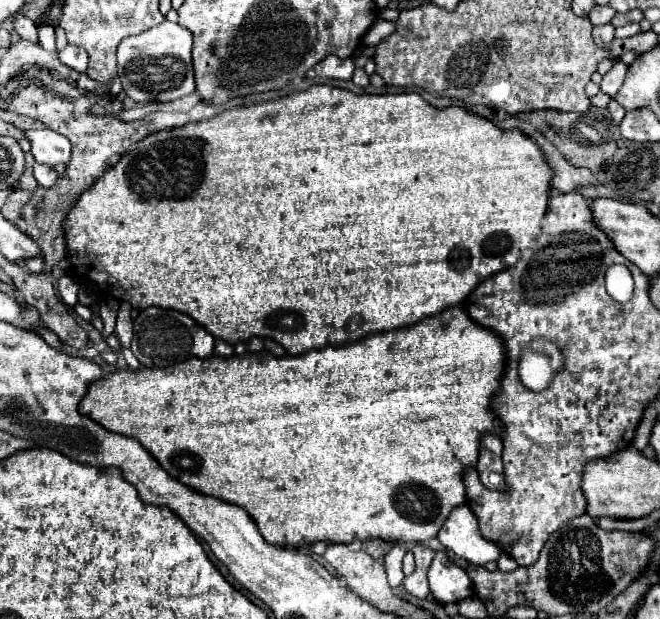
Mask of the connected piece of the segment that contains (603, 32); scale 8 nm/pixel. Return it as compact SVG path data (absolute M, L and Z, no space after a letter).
M608 23L608 25L598 25L598 27L594 27L592 37L594 37L594 41L596 41L600 47L606 47L606 45L610 45L612 39L614 39L614 27L612 27L610 23Z

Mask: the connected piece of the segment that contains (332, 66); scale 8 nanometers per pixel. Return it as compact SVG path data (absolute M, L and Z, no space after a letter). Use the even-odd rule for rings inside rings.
M328 55L326 59L322 59L318 65L314 65L306 77L314 79L314 77L324 77L324 79L344 79L350 81L354 75L354 59L338 59L336 55Z

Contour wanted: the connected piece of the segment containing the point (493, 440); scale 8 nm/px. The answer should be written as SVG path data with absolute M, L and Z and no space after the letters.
M484 435L480 447L480 459L476 465L480 475L480 483L486 489L502 489L504 487L504 463L502 463L502 441L494 435Z

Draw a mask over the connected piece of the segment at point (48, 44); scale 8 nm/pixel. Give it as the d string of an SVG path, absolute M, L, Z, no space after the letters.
M40 23L38 25L38 37L40 45L48 51L54 51L54 27L50 23Z

